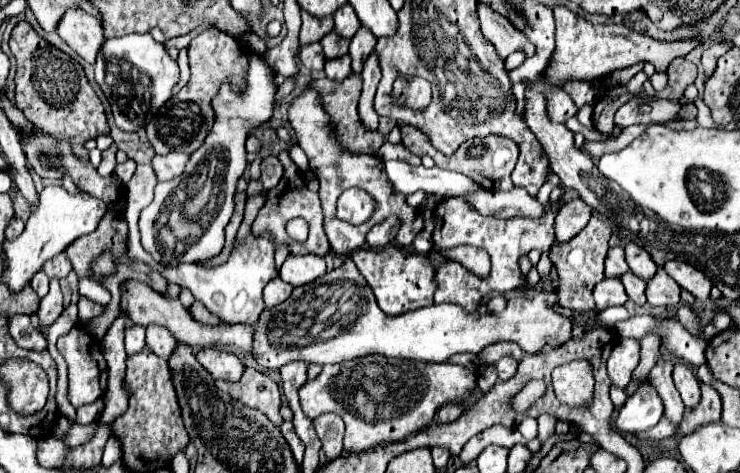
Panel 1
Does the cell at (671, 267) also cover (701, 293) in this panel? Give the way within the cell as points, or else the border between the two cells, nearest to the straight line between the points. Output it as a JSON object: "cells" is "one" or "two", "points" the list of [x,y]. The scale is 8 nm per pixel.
{"cells":"one","points":[[686,279]]}

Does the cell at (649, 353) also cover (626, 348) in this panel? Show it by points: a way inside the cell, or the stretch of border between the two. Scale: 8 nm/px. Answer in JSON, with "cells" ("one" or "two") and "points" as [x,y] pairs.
{"cells":"two","points":[[625,389],[628,386],[628,383],[630,383],[631,376],[633,376],[633,372],[636,370],[636,367],[640,362],[640,340]]}

